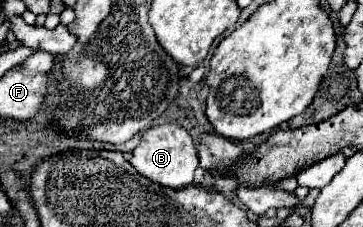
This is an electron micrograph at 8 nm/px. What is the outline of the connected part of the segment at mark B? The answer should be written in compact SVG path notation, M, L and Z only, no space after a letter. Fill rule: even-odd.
M165 123L165 125L157 125L157 127L151 127L149 131L145 131L139 145L135 147L135 151L131 151L127 155L127 161L147 179L151 179L159 185L171 187L171 189L181 189L181 187L187 187L189 183L193 183L193 175L199 165L197 147L195 147L191 135L177 123Z

